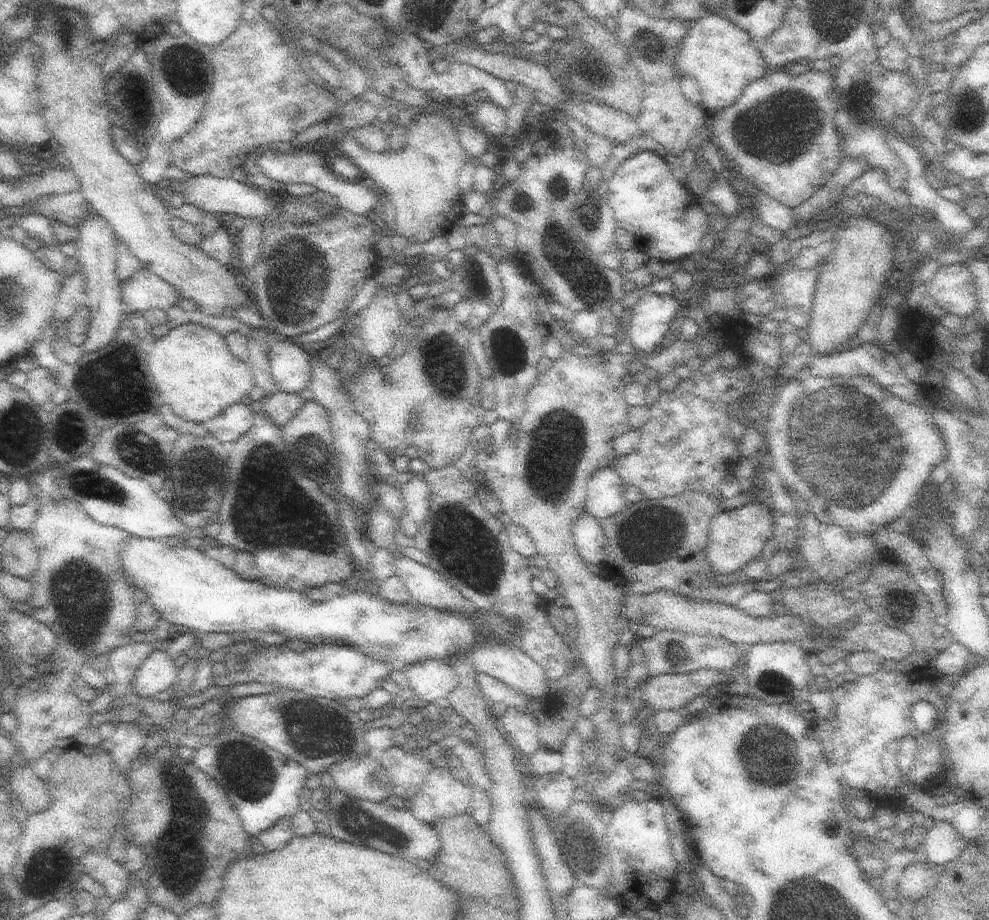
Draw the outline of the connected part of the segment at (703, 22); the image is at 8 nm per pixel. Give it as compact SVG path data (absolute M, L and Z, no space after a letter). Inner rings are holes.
M709 14L693 22L683 22L683 26L687 26L689 30L675 56L675 72L681 78L689 76L697 82L697 88L703 98L703 108L707 114L715 114L729 108L749 84L753 84L769 72L759 54L757 44L729 18Z

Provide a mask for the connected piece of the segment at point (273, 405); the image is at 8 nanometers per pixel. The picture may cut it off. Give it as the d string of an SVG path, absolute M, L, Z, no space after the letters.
M275 392L271 394L259 408L263 408L265 416L269 416L269 422L279 426L279 430L299 412L299 408L305 404L303 398L297 394L285 394L285 392Z

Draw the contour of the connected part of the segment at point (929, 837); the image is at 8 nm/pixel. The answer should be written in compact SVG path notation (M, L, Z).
M929 822L921 840L919 856L941 868L947 862L953 862L965 850L965 844L967 840L959 836L949 822Z

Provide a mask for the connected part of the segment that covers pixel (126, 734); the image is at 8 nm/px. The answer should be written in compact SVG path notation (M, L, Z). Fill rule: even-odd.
M125 718L125 724L117 726L113 736L111 736L111 742L113 742L113 750L109 752L113 762L115 762L115 768L127 776L127 770L131 766L133 760L137 760L137 756L141 754L143 746L147 744L147 736L151 734L151 730L147 730L139 720L133 724Z

